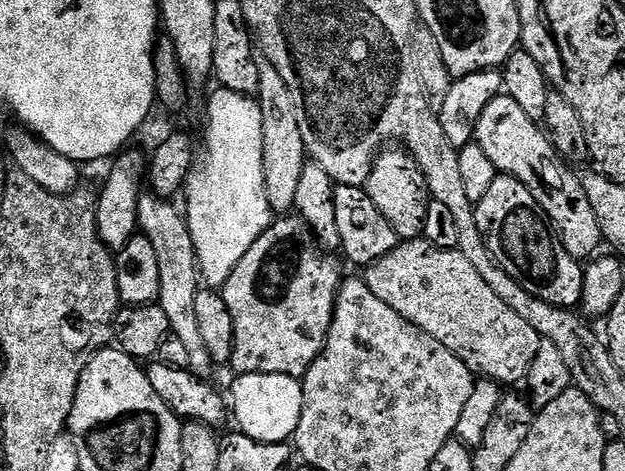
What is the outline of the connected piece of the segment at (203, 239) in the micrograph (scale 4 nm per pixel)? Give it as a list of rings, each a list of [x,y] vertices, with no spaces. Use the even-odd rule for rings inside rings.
[[[220,87],[209,97],[208,132],[204,135],[204,147],[202,143],[202,158],[192,174],[188,176],[186,184],[187,195],[188,211],[186,207],[186,218],[188,220],[188,228],[190,229],[190,237],[194,241],[196,265],[200,268],[200,278],[209,288],[223,288],[224,282],[230,277],[230,273],[234,273],[234,265],[238,265],[238,261],[242,261],[242,257],[246,257],[246,253],[250,253],[250,245],[254,245],[254,241],[258,241],[258,237],[262,237],[262,233],[274,221],[274,212],[266,201],[266,181],[264,180],[264,170],[262,169],[262,109],[253,96],[234,93],[230,89]]]

